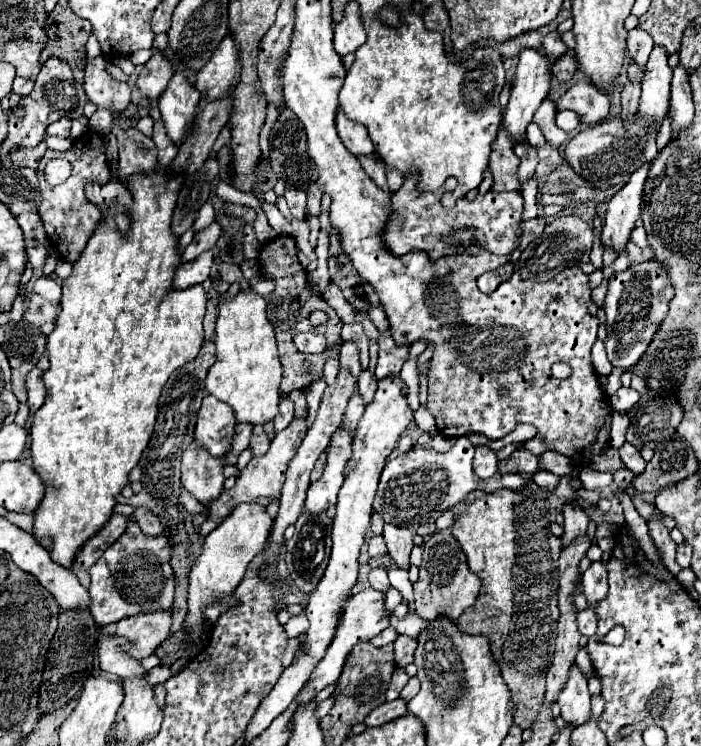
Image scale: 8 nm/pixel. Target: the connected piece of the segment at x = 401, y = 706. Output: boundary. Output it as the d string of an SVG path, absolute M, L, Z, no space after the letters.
M397 698L393 702L385 702L381 706L377 706L367 718L365 718L365 724L367 726L381 726L381 724L387 724L389 720L395 720L395 718L401 718L407 714L407 704Z

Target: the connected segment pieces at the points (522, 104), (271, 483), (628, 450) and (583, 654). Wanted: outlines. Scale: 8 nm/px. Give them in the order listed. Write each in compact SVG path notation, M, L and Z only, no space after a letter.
M523 48L521 54L519 54L519 64L517 64L515 74L511 78L511 100L509 100L507 108L503 110L503 130L509 134L509 138L515 144L521 142L521 138L525 134L525 128L529 126L529 122L533 120L533 114L537 112L539 104L547 96L547 90L549 90L549 66L551 66L551 60L541 52L535 52L531 48Z
M293 420L291 426L287 426L283 432L277 432L275 438L271 440L271 446L267 450L265 456L259 456L259 458L253 458L239 474L237 478L237 484L231 488L231 490L225 490L221 492L219 500L213 500L210 504L211 520L219 520L223 522L229 512L233 512L239 504L243 502L249 502L249 504L261 504L261 506L269 506L273 500L279 500L281 496L281 488L283 488L283 480L285 480L285 472L287 472L287 464L291 462L291 458L295 456L303 436L307 432L307 424L305 420Z
M625 442L625 444L619 448L619 454L621 454L623 464L625 464L633 474L643 472L643 468L645 468L645 460L643 460L643 456L639 454L639 450L637 450L635 446L631 446L629 442Z
M587 646L579 648L575 662L577 662L577 666L585 672L585 676L589 676L589 672L591 672L591 658L589 658L589 652L587 652Z

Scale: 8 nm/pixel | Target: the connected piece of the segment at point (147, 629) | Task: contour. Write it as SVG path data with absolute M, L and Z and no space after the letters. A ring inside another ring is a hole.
M151 612L151 614L137 614L123 618L117 624L115 636L123 636L135 644L135 658L143 660L153 650L169 638L169 628L171 628L171 614L169 612Z

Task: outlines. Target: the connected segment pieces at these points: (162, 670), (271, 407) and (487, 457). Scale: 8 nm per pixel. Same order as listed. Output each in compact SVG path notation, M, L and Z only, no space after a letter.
M159 664L159 666L155 666L155 668L151 668L151 670L147 672L145 682L147 682L149 686L157 686L157 682L159 682L159 684L163 684L169 676L171 676L171 674L169 674L169 666Z
M239 292L233 300L219 306L215 328L217 362L207 374L205 388L217 400L227 402L233 408L237 422L251 426L265 426L277 416L279 408L279 382L281 364L275 344L275 332L267 320L267 302L263 296L251 292Z
M475 446L473 472L479 480L487 480L497 472L497 456L487 446Z

